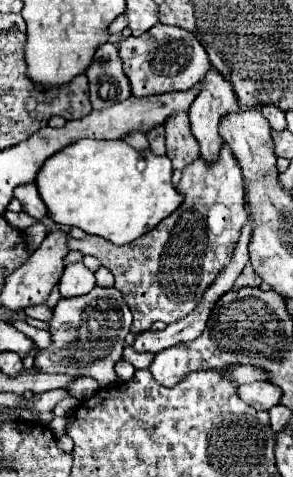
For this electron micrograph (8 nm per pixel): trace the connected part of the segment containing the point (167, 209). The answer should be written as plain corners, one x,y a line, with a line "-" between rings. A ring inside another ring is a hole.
80,140
56,152
44,162
44,166
36,176
36,188
40,192
40,198
46,204
48,214
56,224
70,226
70,228
76,226
82,228
86,234
104,236
112,244
122,246
154,230
184,200
174,190
170,178
172,178
172,164
168,156
152,156
150,150
136,152
124,140
110,140
110,142

